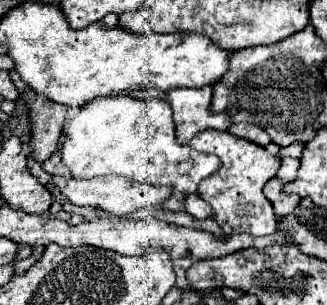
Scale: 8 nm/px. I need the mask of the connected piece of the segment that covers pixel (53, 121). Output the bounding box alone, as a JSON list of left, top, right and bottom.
[21,91,69,163]

